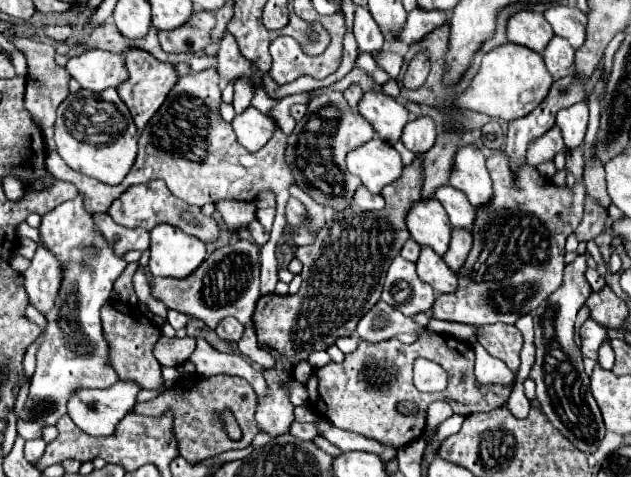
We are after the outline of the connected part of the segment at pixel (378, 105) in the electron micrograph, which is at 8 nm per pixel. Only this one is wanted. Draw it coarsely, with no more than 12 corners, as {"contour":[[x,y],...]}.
{"contour":[[366,91],[358,111],[390,145],[408,123],[406,107],[382,91]]}

